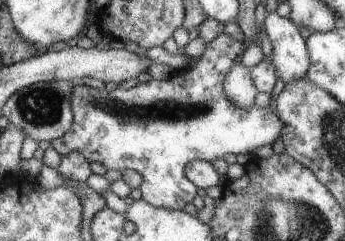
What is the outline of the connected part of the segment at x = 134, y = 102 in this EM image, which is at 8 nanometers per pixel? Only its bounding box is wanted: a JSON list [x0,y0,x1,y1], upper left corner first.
[51,33,283,210]

